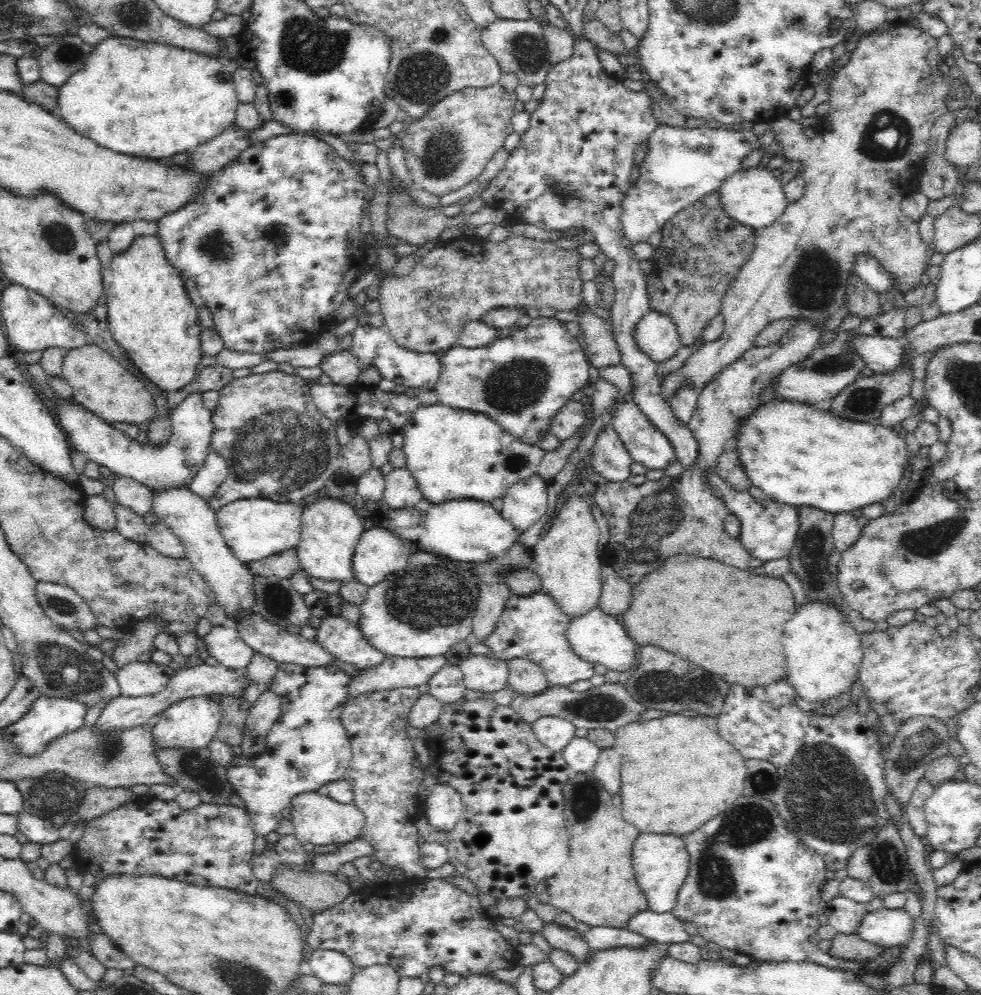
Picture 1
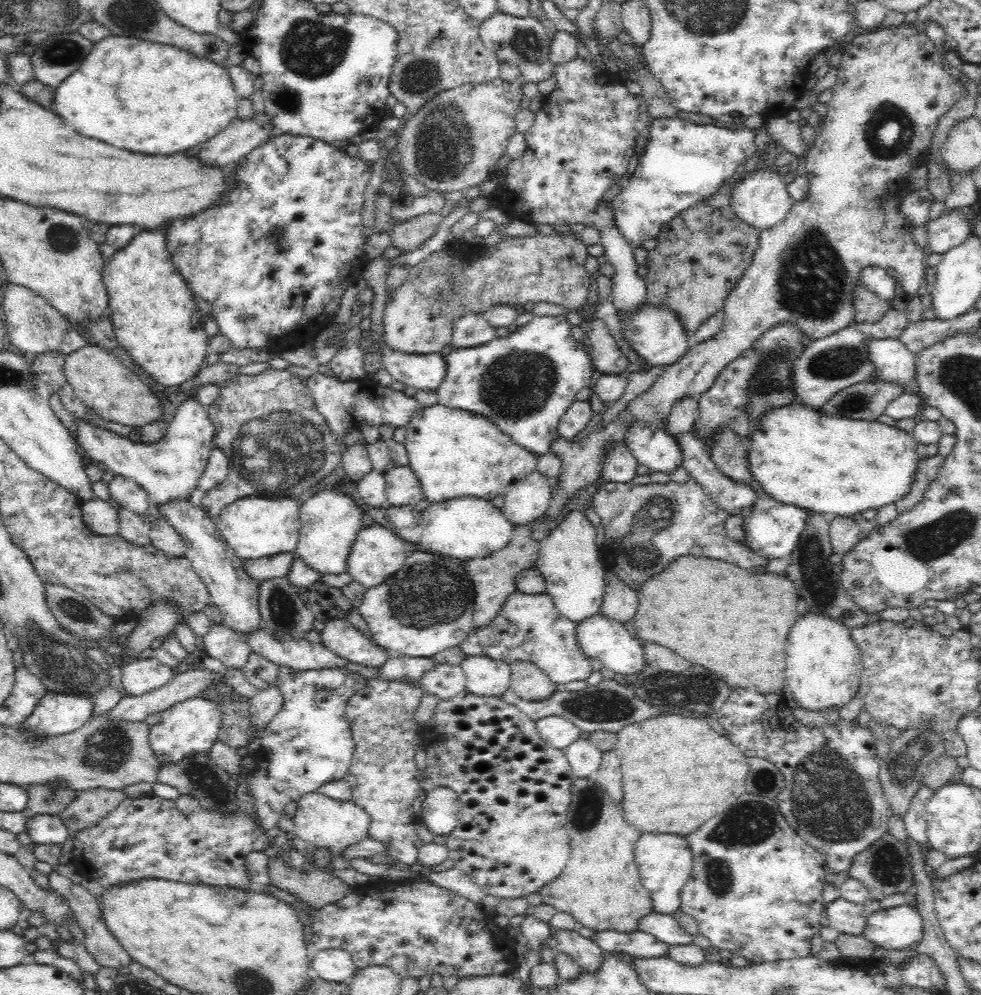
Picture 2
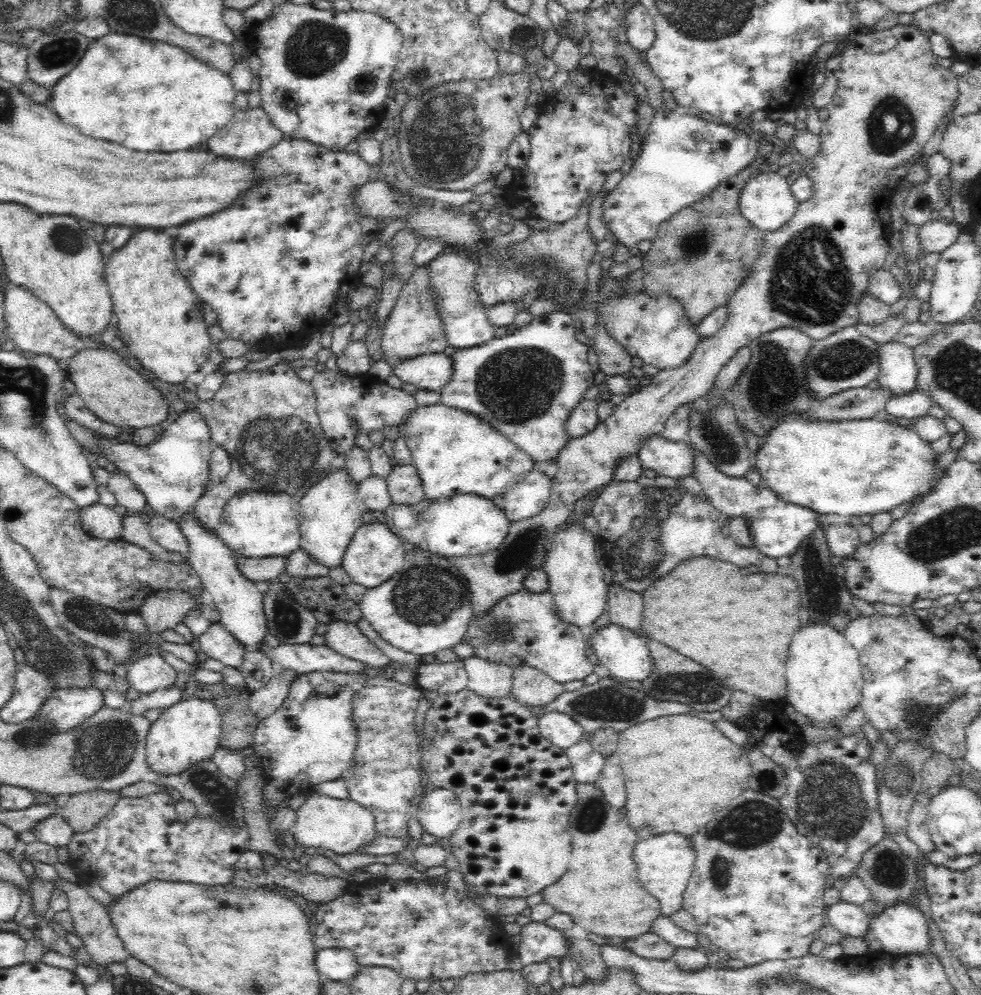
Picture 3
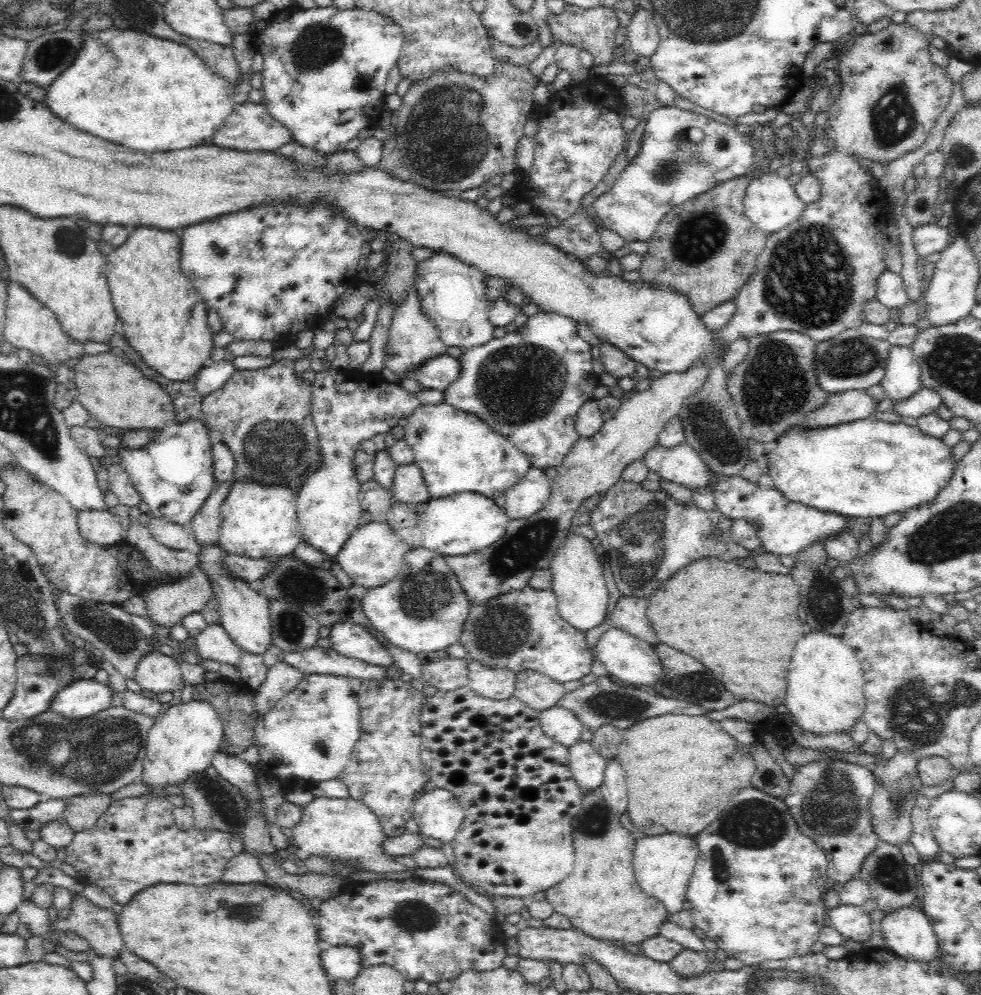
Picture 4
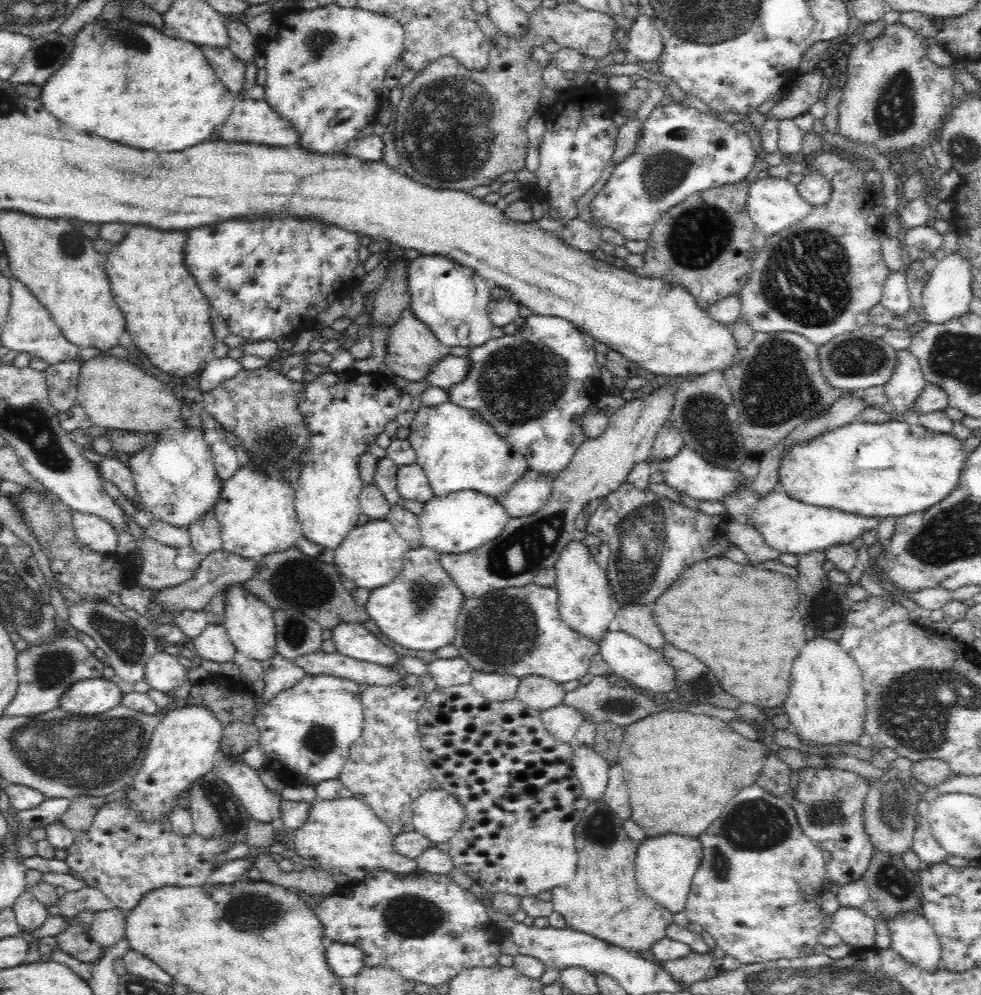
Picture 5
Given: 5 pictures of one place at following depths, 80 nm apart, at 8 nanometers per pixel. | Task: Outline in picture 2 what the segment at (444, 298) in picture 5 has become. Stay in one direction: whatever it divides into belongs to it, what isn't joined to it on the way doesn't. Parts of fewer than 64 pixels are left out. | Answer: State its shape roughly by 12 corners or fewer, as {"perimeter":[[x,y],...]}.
{"perimeter":[[483,315],[460,317],[451,332],[456,348],[474,348],[496,338]]}

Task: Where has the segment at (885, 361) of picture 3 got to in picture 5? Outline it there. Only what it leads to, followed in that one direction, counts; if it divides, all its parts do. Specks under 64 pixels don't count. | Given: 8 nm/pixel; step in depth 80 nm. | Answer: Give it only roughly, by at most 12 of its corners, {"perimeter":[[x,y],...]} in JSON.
{"perimeter":[[909,348],[884,384],[894,414],[908,414],[926,382]]}

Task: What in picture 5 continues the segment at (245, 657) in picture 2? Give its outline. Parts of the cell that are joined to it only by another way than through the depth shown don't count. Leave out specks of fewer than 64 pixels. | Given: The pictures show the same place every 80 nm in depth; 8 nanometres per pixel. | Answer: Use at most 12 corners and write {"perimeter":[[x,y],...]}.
{"perimeter":[[207,624],[194,638],[195,655],[234,662],[235,644],[224,625]]}

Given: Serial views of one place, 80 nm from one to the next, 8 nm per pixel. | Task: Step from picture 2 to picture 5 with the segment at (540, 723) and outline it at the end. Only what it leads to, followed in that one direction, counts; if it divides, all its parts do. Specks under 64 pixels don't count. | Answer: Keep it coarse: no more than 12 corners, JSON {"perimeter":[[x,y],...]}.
{"perimeter":[[562,704],[541,711],[550,735],[572,747],[584,721]]}

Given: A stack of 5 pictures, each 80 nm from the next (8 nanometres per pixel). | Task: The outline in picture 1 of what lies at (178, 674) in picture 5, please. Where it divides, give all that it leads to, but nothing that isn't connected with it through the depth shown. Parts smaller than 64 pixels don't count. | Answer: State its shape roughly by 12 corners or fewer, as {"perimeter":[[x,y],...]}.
{"perimeter":[[135,661],[116,673],[120,695],[160,692],[176,666]]}

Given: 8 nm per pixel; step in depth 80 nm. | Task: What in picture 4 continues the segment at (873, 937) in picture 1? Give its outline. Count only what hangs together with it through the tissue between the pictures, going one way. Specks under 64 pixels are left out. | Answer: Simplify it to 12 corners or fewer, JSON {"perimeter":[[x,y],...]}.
{"perimeter":[[906,906],[886,913],[884,950],[930,962],[940,949],[928,917]]}

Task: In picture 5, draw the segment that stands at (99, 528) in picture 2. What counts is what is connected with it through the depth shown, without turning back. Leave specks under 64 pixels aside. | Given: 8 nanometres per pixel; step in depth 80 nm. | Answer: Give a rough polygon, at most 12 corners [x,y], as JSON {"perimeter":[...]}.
{"perimeter":[[74,512],[76,538],[114,554],[118,531],[108,521]]}

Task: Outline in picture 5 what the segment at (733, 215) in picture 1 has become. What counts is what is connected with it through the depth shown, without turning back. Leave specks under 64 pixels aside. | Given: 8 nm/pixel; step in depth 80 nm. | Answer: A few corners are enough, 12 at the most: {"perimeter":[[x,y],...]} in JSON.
{"perimeter":[[770,174],[750,184],[748,216],[766,236],[813,205]]}

